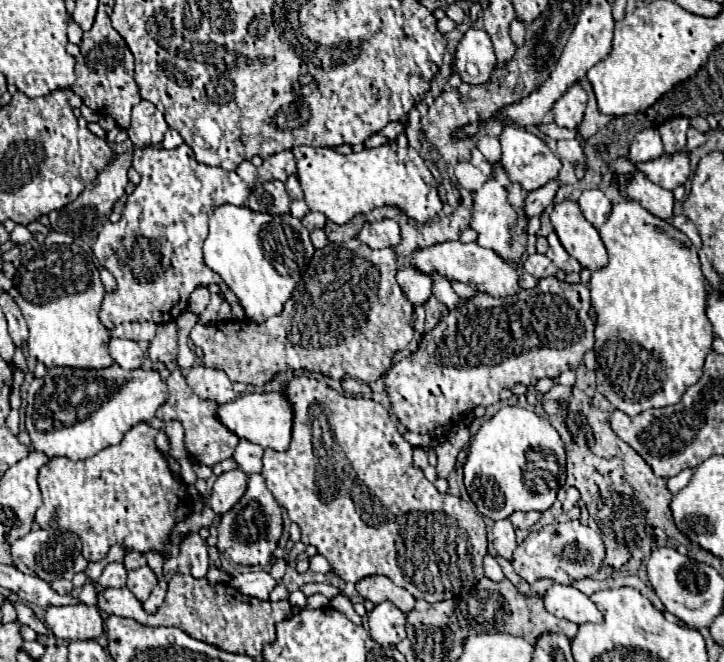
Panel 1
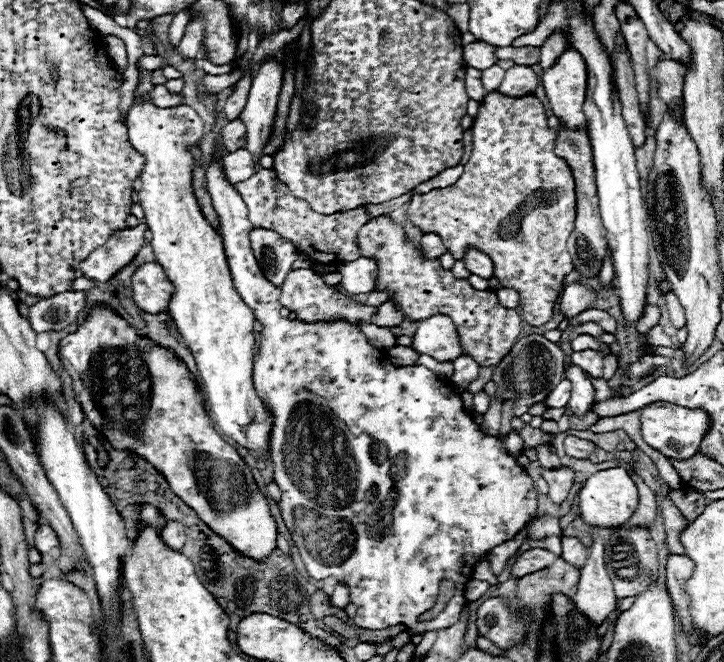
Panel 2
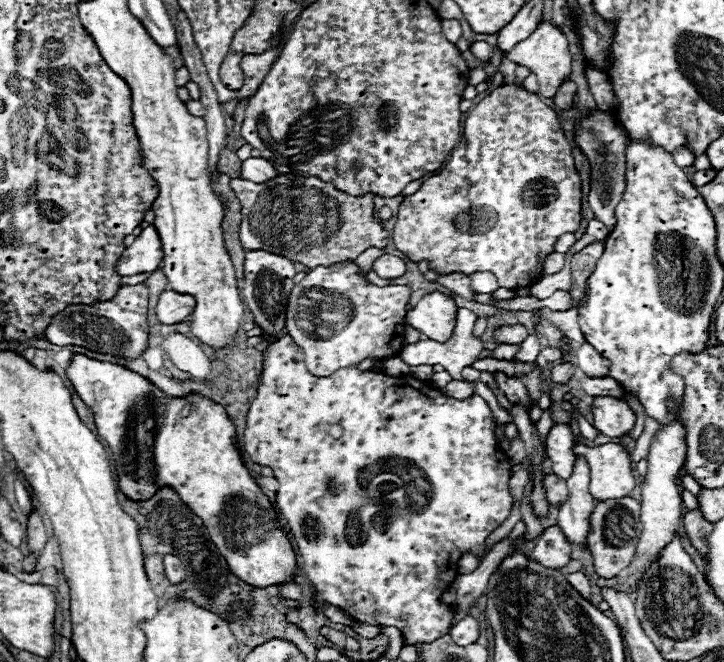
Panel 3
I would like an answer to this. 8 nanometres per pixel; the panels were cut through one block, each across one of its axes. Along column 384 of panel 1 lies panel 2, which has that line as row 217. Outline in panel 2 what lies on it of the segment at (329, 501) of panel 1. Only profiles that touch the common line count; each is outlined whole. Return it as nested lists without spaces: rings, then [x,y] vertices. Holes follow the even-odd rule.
[[[500,92],[486,94],[472,126],[472,138],[474,150],[468,164],[464,164],[460,180],[454,186],[412,196],[408,218],[420,226],[424,234],[434,232],[442,236],[446,250],[450,250],[456,260],[462,260],[470,246],[488,254],[494,262],[494,276],[500,284],[520,292],[522,318],[530,326],[542,326],[552,318],[564,276],[572,272],[572,258],[566,250],[566,240],[576,222],[576,182],[572,170],[564,158],[554,154],[556,132],[548,128],[546,110],[532,94],[520,98],[504,96]]]

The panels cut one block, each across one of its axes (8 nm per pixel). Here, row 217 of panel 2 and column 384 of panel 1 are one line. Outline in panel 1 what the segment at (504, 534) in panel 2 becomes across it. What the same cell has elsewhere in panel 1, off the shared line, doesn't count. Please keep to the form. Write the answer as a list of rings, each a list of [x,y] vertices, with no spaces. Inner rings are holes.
[[[380,220],[376,224],[364,224],[358,238],[370,248],[394,248],[400,242],[400,228],[396,220]]]

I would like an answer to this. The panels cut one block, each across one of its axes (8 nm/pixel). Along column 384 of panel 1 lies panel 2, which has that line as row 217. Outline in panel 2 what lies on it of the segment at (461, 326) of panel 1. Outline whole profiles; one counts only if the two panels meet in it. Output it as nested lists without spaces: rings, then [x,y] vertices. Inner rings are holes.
[[[376,216],[368,220],[358,232],[358,248],[364,258],[378,262],[376,290],[392,292],[390,300],[400,306],[404,318],[412,322],[426,320],[434,314],[450,316],[462,350],[478,366],[496,366],[516,344],[522,330],[522,320],[516,308],[504,308],[492,290],[474,290],[468,280],[454,278],[452,270],[444,270],[440,258],[424,258],[422,250],[408,240],[404,228],[386,216]]]

